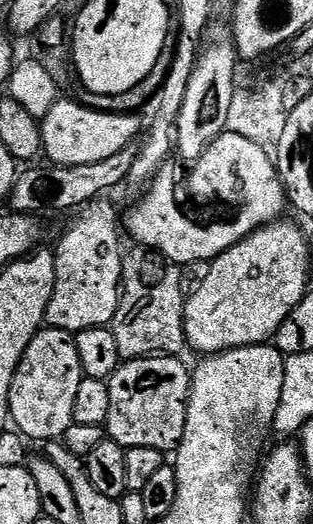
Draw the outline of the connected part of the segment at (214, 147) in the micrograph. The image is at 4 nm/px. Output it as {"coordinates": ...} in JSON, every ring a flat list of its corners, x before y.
{"coordinates":[[221,133,189,169,192,170,184,177,182,170,165,163,143,190,144,198,128,213,128,233,137,246,158,252,181,267,191,261,211,263,251,233,285,216,286,190,275,160,268,158,258,143,242,135]]}

